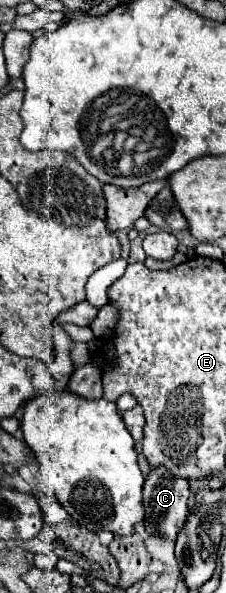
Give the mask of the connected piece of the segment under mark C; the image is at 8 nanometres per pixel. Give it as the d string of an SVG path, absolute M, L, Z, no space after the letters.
M164 466L150 468L144 482L146 530L164 532L170 540L176 540L188 516L188 496L190 486L186 478L174 478Z

